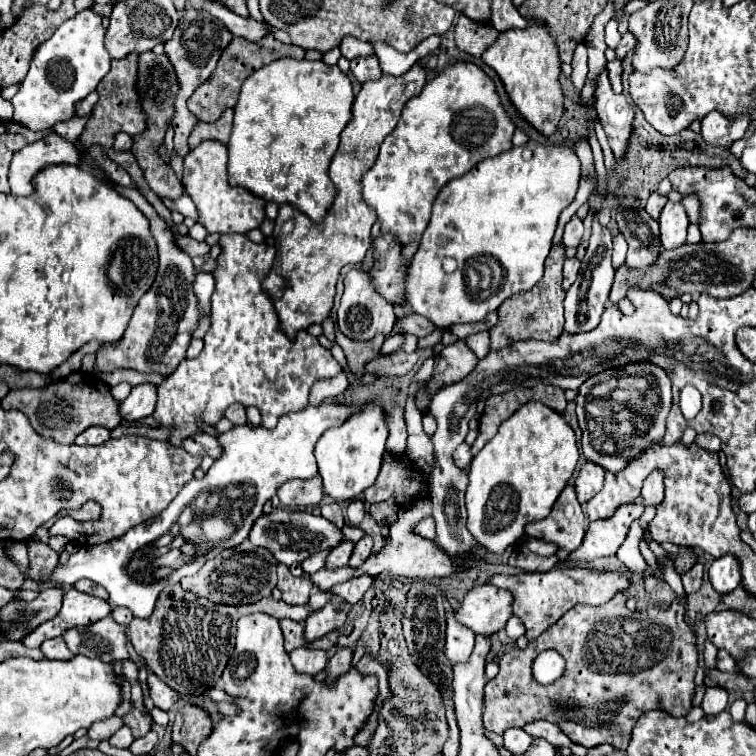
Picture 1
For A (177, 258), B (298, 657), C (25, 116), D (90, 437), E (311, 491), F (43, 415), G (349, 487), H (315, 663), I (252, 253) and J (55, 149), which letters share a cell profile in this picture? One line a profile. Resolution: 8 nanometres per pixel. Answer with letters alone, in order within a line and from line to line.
A
B H
C
D
E
F
G
I
J

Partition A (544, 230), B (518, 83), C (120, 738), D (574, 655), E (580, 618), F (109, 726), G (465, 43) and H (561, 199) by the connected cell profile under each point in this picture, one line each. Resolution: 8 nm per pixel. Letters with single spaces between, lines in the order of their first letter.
A H
B
C
D E
F
G

